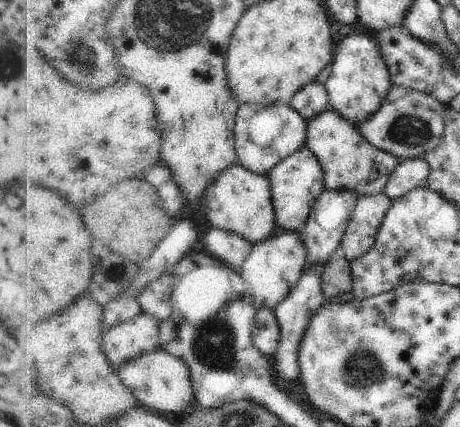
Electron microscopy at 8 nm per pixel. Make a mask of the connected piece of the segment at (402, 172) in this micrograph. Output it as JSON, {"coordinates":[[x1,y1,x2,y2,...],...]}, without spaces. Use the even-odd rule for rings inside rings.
{"coordinates":[[424,158,404,160,393,174,385,192,398,200,409,192,428,185,431,172,431,164]]}

